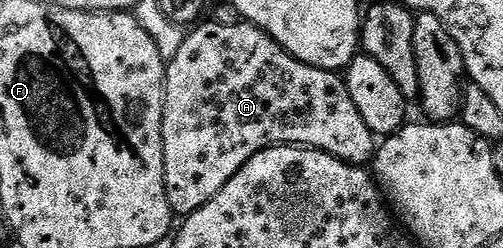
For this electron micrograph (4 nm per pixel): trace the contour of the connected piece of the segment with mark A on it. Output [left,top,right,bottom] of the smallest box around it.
[162,20,376,216]

